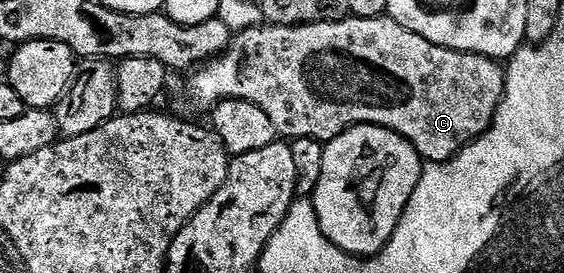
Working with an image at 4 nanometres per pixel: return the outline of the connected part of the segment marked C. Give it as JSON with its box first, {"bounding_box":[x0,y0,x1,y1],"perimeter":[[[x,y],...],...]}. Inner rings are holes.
{"bounding_box":[188,17,505,163],"perimeter":[[[349,17],[337,23],[302,23],[295,27],[261,25],[239,32],[223,55],[203,64],[191,76],[188,99],[208,112],[225,99],[252,103],[268,114],[277,136],[288,141],[327,141],[350,127],[373,123],[408,139],[421,160],[446,163],[491,129],[492,118],[504,99],[505,74],[505,68],[495,59],[439,47],[426,41],[426,37],[418,37],[418,33],[410,33],[410,29],[393,19]]]}

